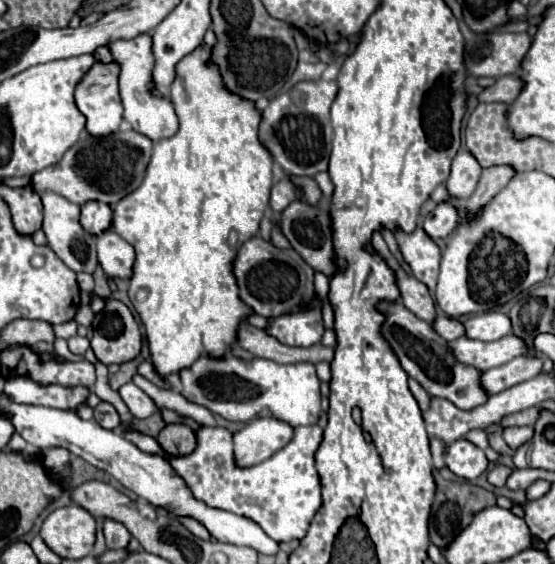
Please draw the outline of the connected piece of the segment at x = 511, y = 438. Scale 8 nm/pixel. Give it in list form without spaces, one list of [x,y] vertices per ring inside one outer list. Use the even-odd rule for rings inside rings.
[[[510,426],[510,428],[504,428],[504,440],[506,440],[506,444],[512,448],[512,450],[516,450],[518,446],[522,446],[524,442],[528,442],[530,438],[532,438],[532,434],[534,434],[534,430],[530,428],[530,426],[524,426],[524,428],[516,428],[516,426]]]

